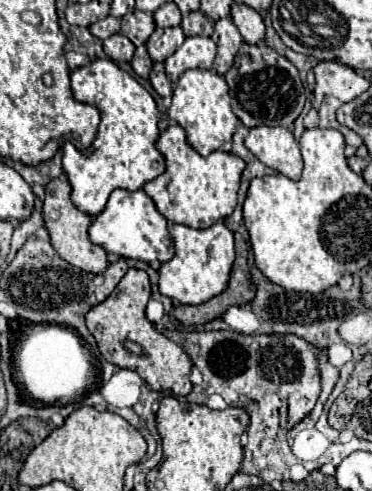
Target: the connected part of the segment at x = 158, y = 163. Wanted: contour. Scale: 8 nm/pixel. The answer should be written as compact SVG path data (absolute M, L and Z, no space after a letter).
M95 59L91 65L71 71L69 77L73 99L97 107L101 121L91 149L79 151L71 141L61 145L63 171L71 183L73 205L87 215L97 215L105 207L113 189L121 187L137 191L165 171L165 159L155 147L159 137L159 111L149 91L111 59Z

